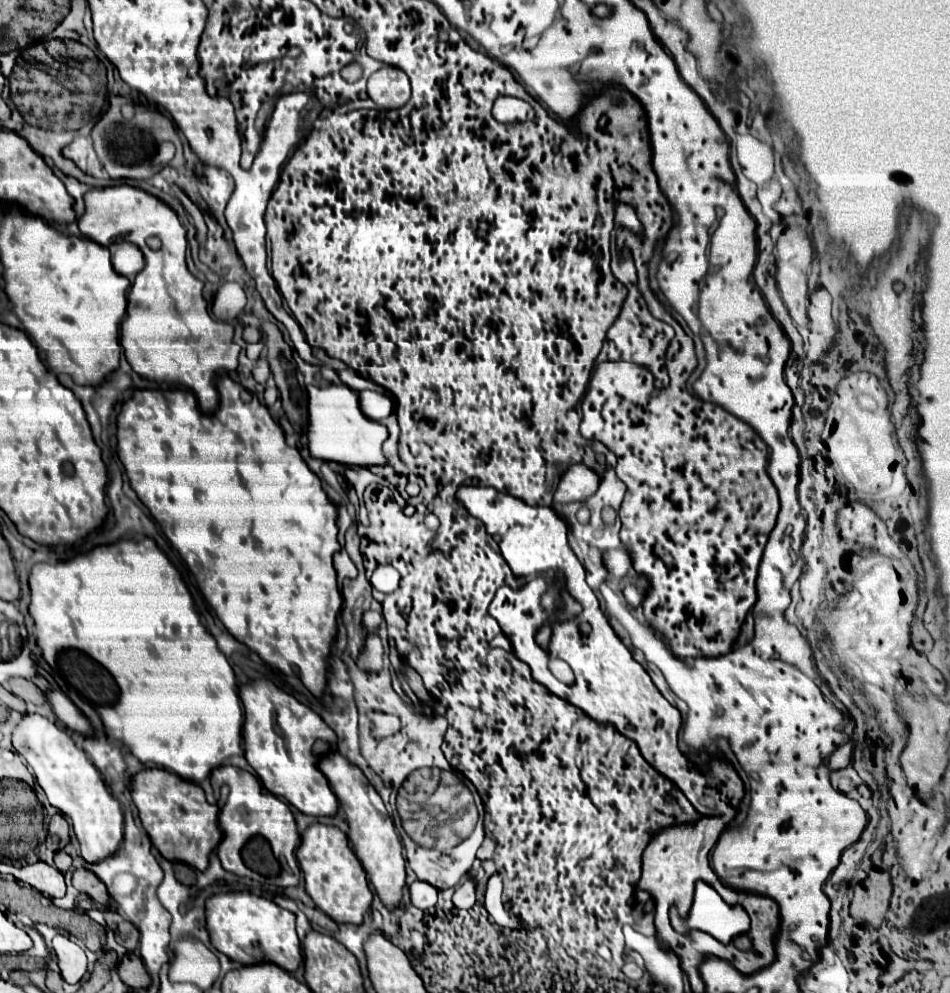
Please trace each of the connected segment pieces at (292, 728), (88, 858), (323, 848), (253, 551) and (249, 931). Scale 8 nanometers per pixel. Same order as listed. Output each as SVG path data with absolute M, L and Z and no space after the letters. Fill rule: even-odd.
M266 679L242 687L240 699L244 705L244 757L262 785L276 797L284 797L304 815L334 817L340 807L338 799L318 769L318 759L312 755L312 745L318 739L336 747L330 727L310 707L300 705L292 695Z
M24 715L24 721L18 725L18 729L16 729L16 733L14 733L14 747L26 757L28 765L34 769L34 775L36 775L36 779L38 779L38 785L44 789L44 793L46 793L50 805L56 807L64 817L70 819L70 825L72 825L72 829L74 829L74 835L76 835L76 839L78 839L78 843L80 843L80 855L82 855L82 859L84 859L86 863L98 863L98 861L102 861L102 859L106 859L106 857L112 857L114 853L118 853L118 849L120 849L120 845L122 845L122 839L124 839L124 811L122 811L120 801L112 797L112 793L110 793L110 789L106 787L106 783L104 783L100 771L98 771L98 769L92 765L92 761L88 759L86 749L84 749L84 742L82 748L76 747L76 743L72 740L71 736L62 729L62 727L58 727L56 723L48 721L46 717L44 717L44 719L40 719L40 717L42 717L42 715Z
M314 823L302 833L302 843L296 851L296 857L304 873L306 893L312 897L316 907L336 923L362 925L364 915L372 905L372 891L366 879L366 871L350 849L348 837L338 827Z
M222 377L218 383L220 393L220 407L216 413L204 415L198 409L198 403L190 391L182 391L181 388L168 390L142 389L134 391L132 399L122 405L122 411L118 415L118 457L126 469L126 475L130 479L132 489L136 491L138 499L148 507L150 515L158 521L160 527L164 527L164 535L172 543L172 547L180 553L182 561L186 563L188 571L194 575L198 589L202 591L204 599L216 613L216 617L222 621L226 631L240 643L244 643L248 649L256 651L262 661L266 661L270 667L276 667L278 671L286 675L296 675L304 687L314 695L322 697L326 691L328 681L328 659L332 645L336 641L336 617L340 613L342 595L336 585L336 571L332 567L332 557L336 551L340 551L338 543L338 509L332 503L332 499L326 495L322 481L308 469L306 461L300 457L296 447L288 447L284 441L284 433L280 425L272 419L270 411L260 405L260 401L248 393L242 385L234 383L230 377Z
M252 893L214 895L206 901L206 923L214 947L236 963L254 965L256 963L256 951L252 951L254 945L262 949L264 961L288 969L288 973L294 973L302 963L300 939L298 935L288 935L288 933L296 933L294 915L286 909L280 909L276 903L264 897ZM278 943L286 943L286 945L278 945Z

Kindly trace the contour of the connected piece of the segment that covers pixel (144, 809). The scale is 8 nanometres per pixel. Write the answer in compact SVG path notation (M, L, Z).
M144 769L134 777L132 799L138 807L146 833L164 859L186 863L198 871L208 869L210 853L218 847L222 831L218 829L218 807L206 801L200 785L166 769Z

